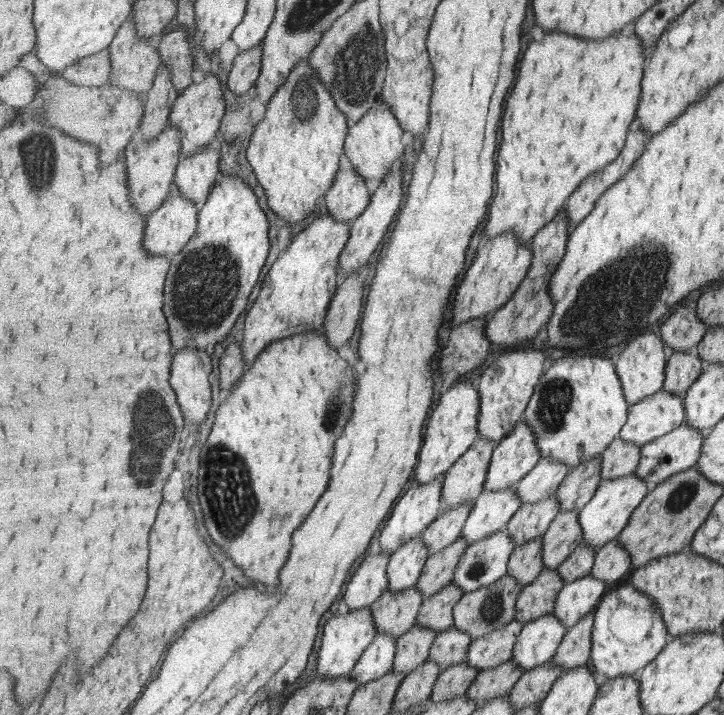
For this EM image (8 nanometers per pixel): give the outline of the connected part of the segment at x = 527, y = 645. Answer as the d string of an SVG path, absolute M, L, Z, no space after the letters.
M555 614L539 617L524 626L514 647L514 661L524 671L553 661L562 646L567 626Z

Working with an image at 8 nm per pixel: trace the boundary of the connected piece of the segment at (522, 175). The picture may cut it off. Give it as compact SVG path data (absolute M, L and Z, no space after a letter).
M633 31L633 36L625 36L625 34L617 34L613 38L607 38L603 42L589 42L589 40L579 40L573 36L565 36L565 34L547 34L543 42L531 42L529 50L525 52L525 58L519 63L519 82L515 86L515 90L508 95L507 108L504 110L503 127L500 128L500 146L498 164L499 169L496 173L496 181L498 182L498 190L495 198L491 202L490 217L484 226L484 240L495 238L500 234L514 232L518 235L520 242L531 242L534 236L546 225L549 224L557 215L565 210L566 203L571 195L578 190L591 175L603 171L605 167L611 165L622 154L623 148L627 143L627 136L631 129L637 124L638 104L642 96L642 78L644 70L648 62L648 57L644 53L642 39Z

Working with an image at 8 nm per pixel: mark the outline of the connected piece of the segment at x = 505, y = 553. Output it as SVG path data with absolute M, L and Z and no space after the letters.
M507 529L469 545L454 576L465 594L495 584L508 574L510 556L516 546Z

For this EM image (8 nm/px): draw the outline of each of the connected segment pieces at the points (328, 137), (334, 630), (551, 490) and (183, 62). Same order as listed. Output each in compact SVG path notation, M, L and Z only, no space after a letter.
M309 59L295 66L285 84L282 84L265 107L264 119L258 123L251 138L247 159L267 194L271 208L282 220L296 225L302 223L317 208L319 198L326 197L332 188L346 157L346 139L351 127L347 115L339 108L336 98L333 98Z
M372 608L349 611L345 616L335 614L329 618L323 628L323 638L316 660L318 676L342 678L351 674L376 637L378 637L378 624L375 623Z
M542 457L539 464L512 488L518 491L519 498L524 504L541 502L558 492L563 479L570 471L570 466L559 462L556 458Z
M175 28L162 37L159 44L162 62L169 66L174 82L174 97L181 94L189 85L193 85L195 58L189 46L187 30Z

